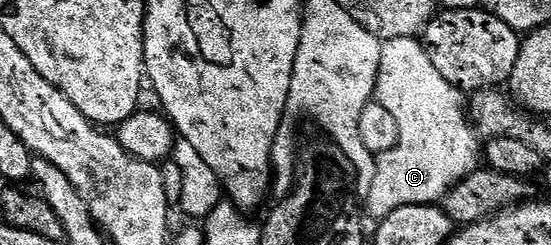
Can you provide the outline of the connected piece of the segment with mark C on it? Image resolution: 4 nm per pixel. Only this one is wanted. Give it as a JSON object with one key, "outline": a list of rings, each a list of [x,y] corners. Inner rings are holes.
{"outline":[[[398,37],[383,40],[374,99],[393,115],[394,121],[398,121],[398,145],[377,158],[374,185],[371,186],[366,200],[367,214],[369,211],[374,220],[381,221],[403,206],[439,204],[454,185],[461,183],[470,172],[481,166],[482,139],[470,122],[465,92],[450,85],[450,81],[446,81],[446,77],[442,77],[442,73],[434,69],[434,63],[424,52],[424,44],[419,38]]]}

